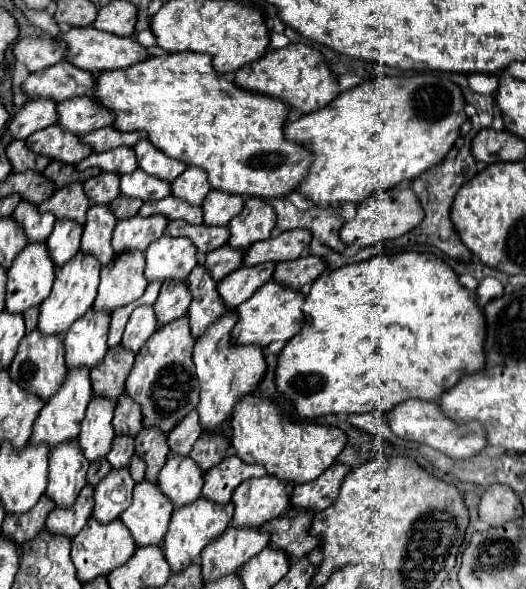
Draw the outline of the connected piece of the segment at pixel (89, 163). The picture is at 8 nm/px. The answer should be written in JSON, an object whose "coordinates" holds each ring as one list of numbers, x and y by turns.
{"coordinates":[[128,146,114,148,110,152,92,152,86,160,78,164,78,170,86,168,102,168,104,172,118,172,118,174,128,174,138,168,138,160,134,156,134,150]]}

